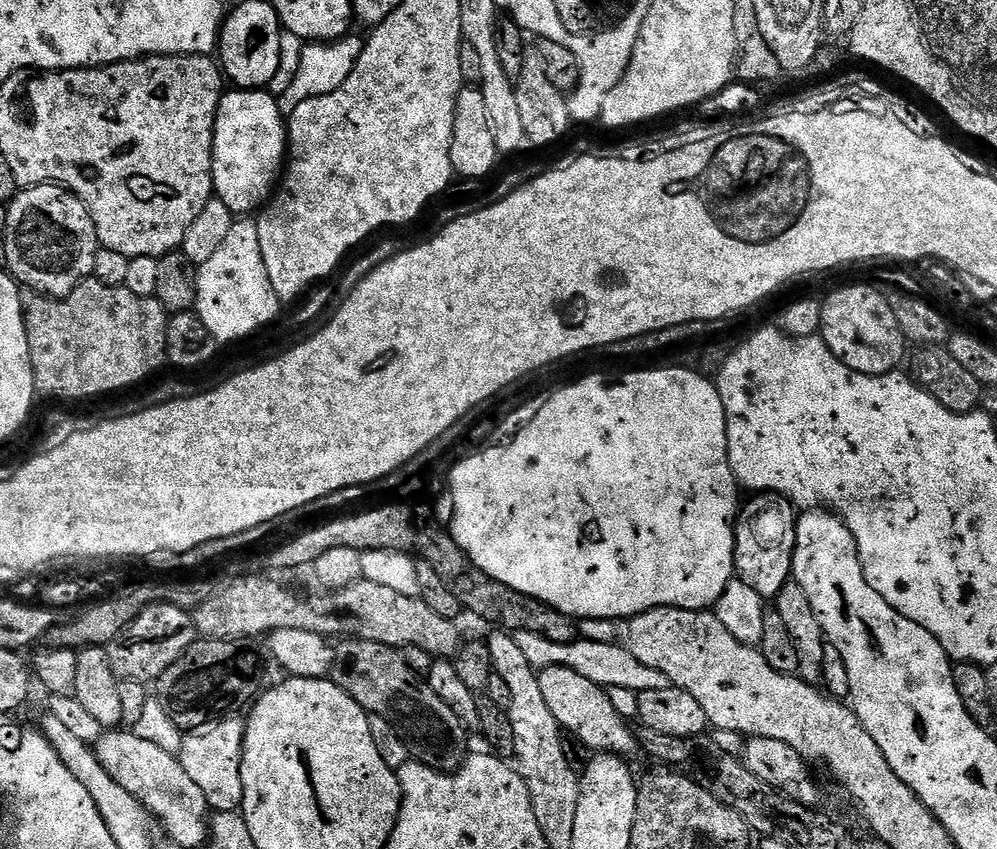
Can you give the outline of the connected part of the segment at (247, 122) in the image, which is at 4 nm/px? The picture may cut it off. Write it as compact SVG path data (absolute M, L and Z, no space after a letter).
M267 90L225 91L218 106L212 143L212 186L215 199L226 202L234 214L252 214L263 209L281 179L285 164L286 116L280 111L277 97Z

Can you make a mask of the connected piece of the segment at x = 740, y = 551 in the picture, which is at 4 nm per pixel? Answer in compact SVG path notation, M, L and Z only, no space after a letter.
M756 494L739 509L736 518L735 575L765 598L775 598L793 579L797 509L785 496Z

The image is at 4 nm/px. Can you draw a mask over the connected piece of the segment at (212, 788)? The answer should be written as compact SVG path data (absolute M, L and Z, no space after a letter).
M228 718L215 726L189 731L180 741L178 755L182 762L182 770L186 770L186 774L190 774L191 780L198 785L198 790L206 794L206 802L213 813L237 811L244 802L240 763L244 753L246 724L243 719L232 719L236 718Z

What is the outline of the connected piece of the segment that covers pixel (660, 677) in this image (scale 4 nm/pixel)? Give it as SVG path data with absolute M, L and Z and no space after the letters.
M517 632L515 633L515 638L518 646L522 648L522 654L526 654L526 662L530 662L533 668L537 670L550 667L569 668L578 674L582 674L582 678L590 678L590 682L600 685L605 690L622 687L625 690L634 690L641 693L666 690L670 686L666 674L658 674L658 670L650 670L650 666L642 666L642 662L638 662L628 652L627 647L621 645L619 648L616 644L603 644L600 640L583 640L583 638L577 639L571 644L555 644L538 634L530 634L529 632Z

